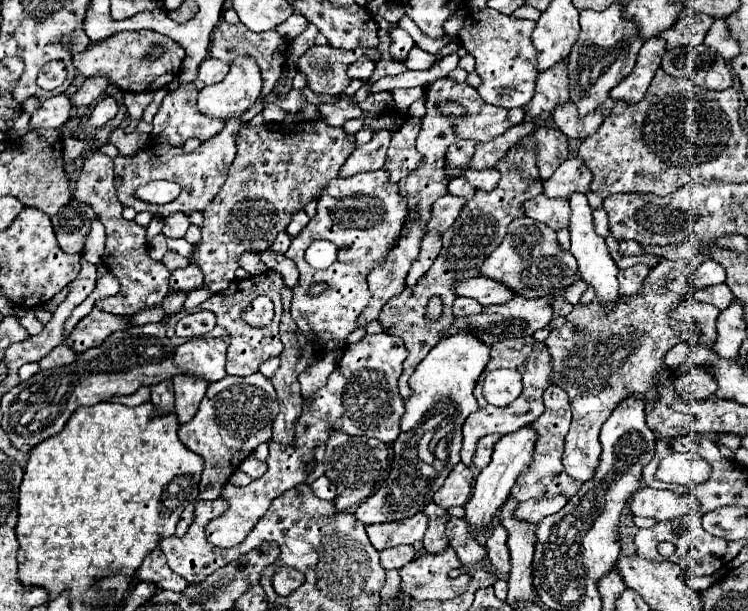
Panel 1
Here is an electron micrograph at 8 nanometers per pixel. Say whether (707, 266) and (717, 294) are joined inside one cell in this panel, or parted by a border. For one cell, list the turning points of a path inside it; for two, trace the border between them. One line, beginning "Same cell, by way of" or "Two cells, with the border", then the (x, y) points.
Two cells, with the border (694, 289), (705, 289), (706, 287), (712, 285), (719, 285), (720, 283), (726, 282)

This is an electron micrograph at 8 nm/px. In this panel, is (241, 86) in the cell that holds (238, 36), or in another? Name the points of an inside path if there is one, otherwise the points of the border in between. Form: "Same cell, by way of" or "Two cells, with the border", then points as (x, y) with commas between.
Two cells, with the border (229, 64), (235, 59), (242, 59), (247, 56), (251, 56), (253, 60), (256, 60), (261, 69), (263, 79), (262, 97)

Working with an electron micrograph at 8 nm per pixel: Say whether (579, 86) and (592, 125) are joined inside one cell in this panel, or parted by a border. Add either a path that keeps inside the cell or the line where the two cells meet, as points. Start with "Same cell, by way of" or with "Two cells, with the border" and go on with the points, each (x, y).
Two cells, with the border (569, 100), (573, 106), (577, 107), (577, 114), (580, 116), (580, 119), (585, 118), (585, 116), (592, 114), (594, 111), (600, 110)

